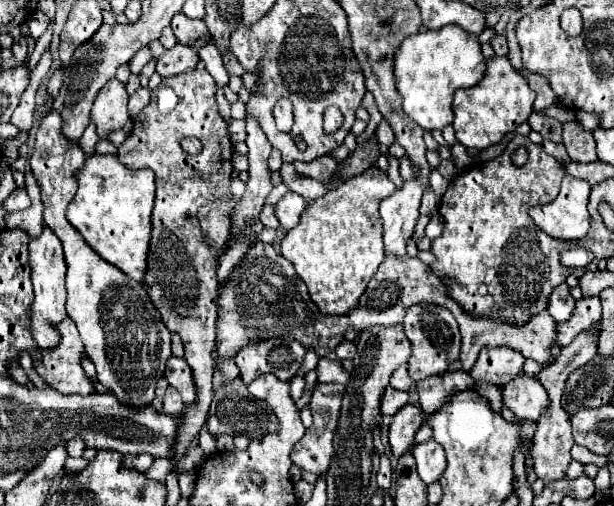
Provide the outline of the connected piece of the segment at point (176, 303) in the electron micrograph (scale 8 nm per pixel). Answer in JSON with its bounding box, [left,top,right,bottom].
[117,71,233,461]

